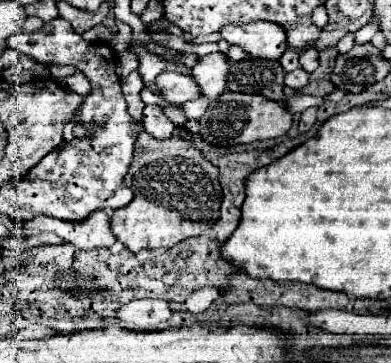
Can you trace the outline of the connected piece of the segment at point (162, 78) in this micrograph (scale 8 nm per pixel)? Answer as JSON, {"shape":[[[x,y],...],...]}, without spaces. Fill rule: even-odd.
{"shape":[[[162,72],[154,80],[154,86],[158,88],[158,92],[164,96],[168,104],[184,104],[188,100],[200,98],[198,86],[194,86],[192,78],[178,72]]]}

